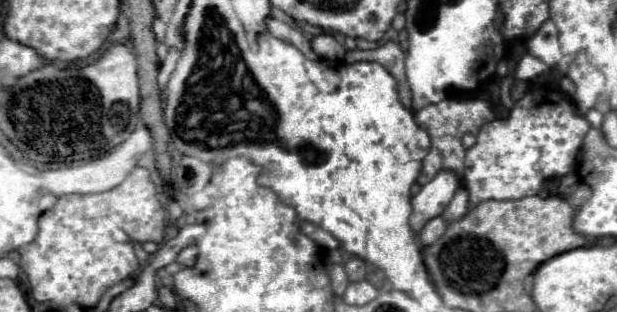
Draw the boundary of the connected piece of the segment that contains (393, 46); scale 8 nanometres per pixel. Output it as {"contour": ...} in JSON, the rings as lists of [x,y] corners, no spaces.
{"contour":[[[388,41],[386,45],[372,49],[372,51],[346,51],[344,57],[346,63],[356,63],[356,61],[376,61],[382,63],[382,67],[386,67],[386,71],[390,71],[390,75],[394,75],[394,79],[398,81],[398,91],[400,91],[400,101],[404,107],[410,109],[412,103],[412,95],[410,95],[410,87],[406,81],[406,73],[404,73],[404,51],[400,49],[398,43]]]}

